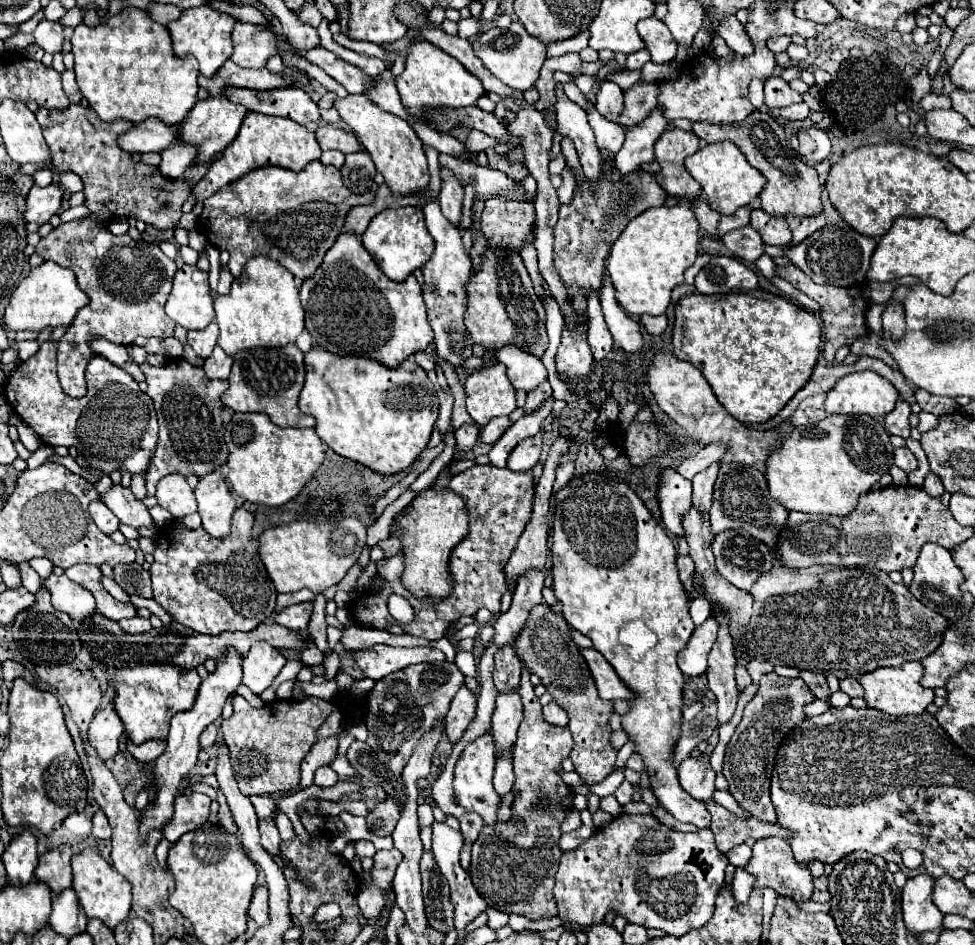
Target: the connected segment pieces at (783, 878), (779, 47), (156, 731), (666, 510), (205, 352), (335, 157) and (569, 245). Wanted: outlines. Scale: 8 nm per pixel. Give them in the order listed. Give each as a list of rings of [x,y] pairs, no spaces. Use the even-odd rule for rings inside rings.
[[[767,837],[767,839],[757,841],[755,847],[753,847],[751,863],[747,863],[745,871],[755,877],[755,887],[771,887],[779,895],[791,897],[797,903],[811,901],[811,895],[813,895],[813,879],[811,879],[809,867],[803,867],[803,865],[799,865],[793,859],[793,851],[791,851],[789,843],[785,839],[781,839],[781,837]]]
[[[783,35],[783,37],[769,39],[769,41],[767,41],[767,47],[769,47],[769,51],[773,51],[773,53],[781,53],[781,51],[785,51],[785,49],[787,49],[787,45],[789,45],[789,43],[791,43],[791,37]]]
[[[137,665],[131,669],[119,669],[117,677],[115,711],[125,725],[125,733],[135,745],[147,739],[165,739],[171,717],[193,707],[201,683],[201,677],[195,669],[183,669],[175,665]]]
[[[663,469],[659,485],[659,505],[665,527],[673,535],[685,537],[681,523],[687,509],[691,509],[691,481],[683,479],[673,469]]]
[[[211,321],[205,329],[201,331],[189,331],[187,333],[187,343],[195,349],[199,357],[209,357],[213,347],[217,345],[217,323]]]
[[[325,151],[325,153],[321,155],[321,161],[323,161],[325,165],[333,165],[333,167],[341,169],[343,163],[345,163],[345,155],[339,153],[339,151]]]
[[[613,167],[611,175],[605,175],[603,171],[601,175],[603,179],[599,179],[595,195],[591,195],[591,187],[587,187],[587,181],[575,187],[571,203],[559,207],[559,219],[553,227],[553,263],[565,285],[569,301],[573,293],[581,293],[585,299],[591,293],[599,293],[599,287],[603,287],[605,261],[615,239],[625,231],[631,219],[651,207],[661,207],[667,199],[667,193],[655,181],[655,175],[641,169],[629,175],[619,175],[619,171]]]

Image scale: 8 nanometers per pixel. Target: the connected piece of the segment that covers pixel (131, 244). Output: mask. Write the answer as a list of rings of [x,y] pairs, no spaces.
[[[79,219],[61,223],[47,237],[41,237],[35,249],[43,259],[73,269],[79,287],[91,299],[91,303],[77,313],[73,325],[57,345],[57,373],[61,387],[69,397],[79,399],[87,393],[85,367],[93,357],[89,337],[105,337],[119,345],[131,345],[139,335],[159,339],[173,335],[175,323],[167,319],[163,307],[171,293],[177,265],[161,253],[157,241],[135,241],[127,233],[113,235],[105,225],[93,223],[91,219]]]

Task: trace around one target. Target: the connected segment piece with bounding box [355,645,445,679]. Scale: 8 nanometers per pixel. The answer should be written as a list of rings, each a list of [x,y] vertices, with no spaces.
[[[375,645],[373,651],[357,651],[357,663],[363,673],[369,673],[371,679],[381,679],[393,671],[405,669],[415,663],[435,663],[445,661],[445,655],[439,649],[431,647],[387,647]]]

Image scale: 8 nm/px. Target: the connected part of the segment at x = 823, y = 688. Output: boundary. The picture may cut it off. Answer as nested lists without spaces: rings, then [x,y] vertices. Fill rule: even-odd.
[[[801,671],[801,675],[799,675],[799,677],[807,683],[809,691],[815,695],[815,699],[829,701],[829,697],[831,697],[832,692],[829,691],[827,681],[825,681],[825,677],[823,677],[823,675],[817,675],[817,673],[811,673],[811,671]]]

